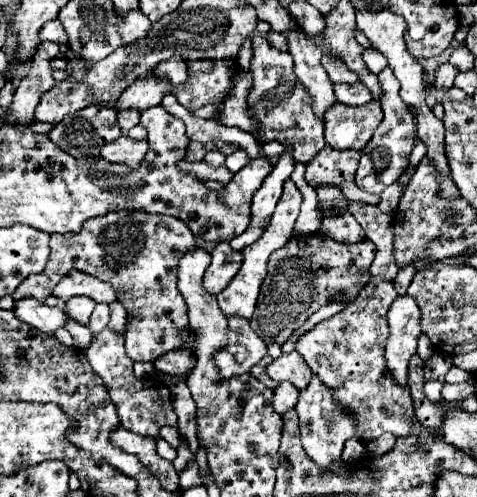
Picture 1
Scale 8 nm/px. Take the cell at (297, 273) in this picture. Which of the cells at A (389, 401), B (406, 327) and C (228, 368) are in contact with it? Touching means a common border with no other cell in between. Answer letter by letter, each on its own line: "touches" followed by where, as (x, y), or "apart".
A: touches (360, 291)
B: apart
C: touches (256, 333)

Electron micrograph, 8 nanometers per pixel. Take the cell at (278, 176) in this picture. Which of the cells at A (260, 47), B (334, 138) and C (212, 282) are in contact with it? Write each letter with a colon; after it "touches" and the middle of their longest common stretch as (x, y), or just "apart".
A: touches (291, 153)
B: apart
C: touches (233, 249)

